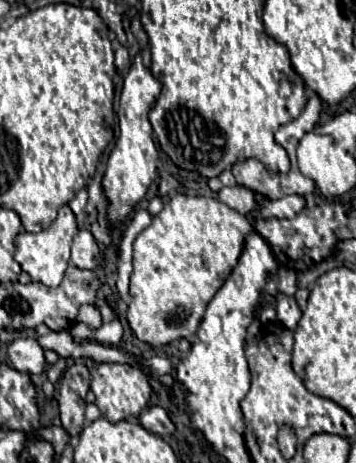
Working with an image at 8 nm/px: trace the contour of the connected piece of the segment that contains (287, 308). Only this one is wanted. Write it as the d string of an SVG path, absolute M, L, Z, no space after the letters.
M277 295L277 319L291 331L297 327L299 319L301 319L301 309L297 307L293 297Z

